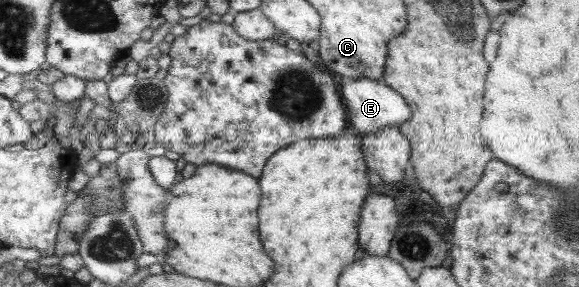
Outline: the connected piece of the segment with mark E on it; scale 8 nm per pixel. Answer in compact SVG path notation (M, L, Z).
M369 78L341 81L339 93L349 108L350 122L359 133L377 133L386 127L400 127L412 118L413 110L408 100L384 82L379 83Z

